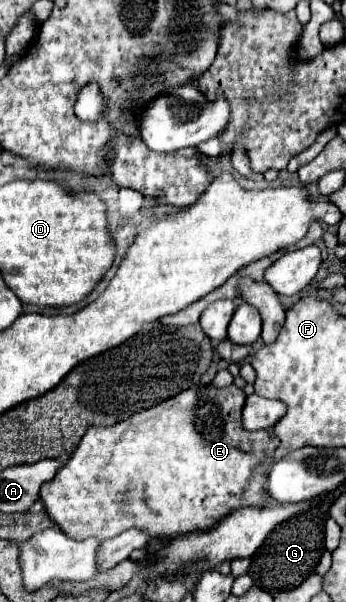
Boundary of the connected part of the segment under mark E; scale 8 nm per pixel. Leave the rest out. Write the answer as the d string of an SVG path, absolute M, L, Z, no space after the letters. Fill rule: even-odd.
M229 385L225 389L217 389L217 387L203 387L203 389L187 389L183 393L179 393L177 397L171 397L143 413L135 413L131 415L127 421L121 421L119 425L113 427L93 427L87 429L87 433L83 435L81 443L77 445L77 449L73 451L71 459L67 459L67 463L57 471L57 475L45 483L41 487L41 501L45 505L47 515L55 521L55 525L59 529L63 529L63 533L67 533L67 537L71 539L87 539L87 537L97 537L97 539L113 539L117 535L121 535L127 529L141 529L151 537L177 537L177 535L185 535L191 531L209 531L213 529L221 519L225 519L227 515L231 515L237 509L243 507L265 507L271 503L269 493L265 491L265 483L263 481L251 481L253 475L267 475L273 467L273 453L279 447L279 439L271 437L269 433L261 433L261 431L245 431L241 427L241 409L245 403L245 393L235 387Z

